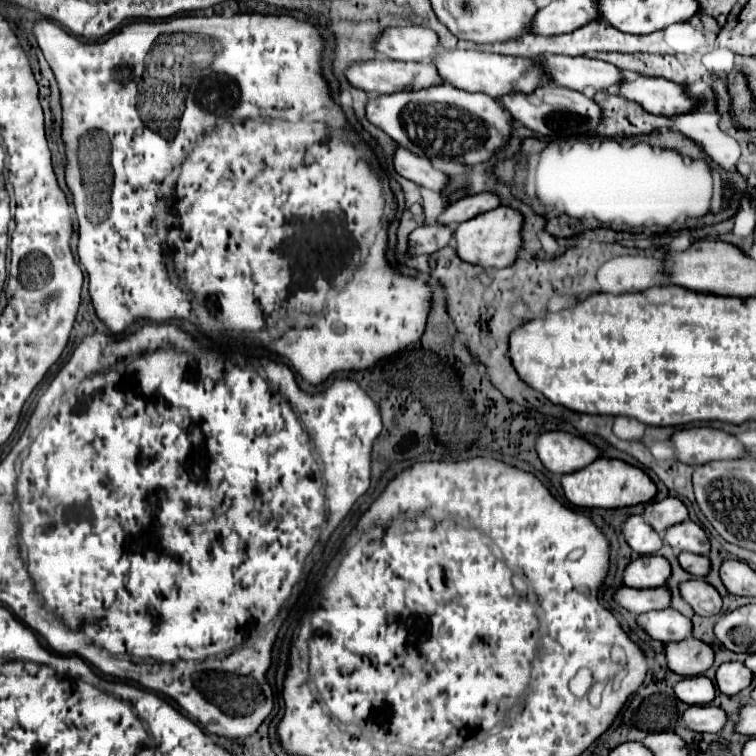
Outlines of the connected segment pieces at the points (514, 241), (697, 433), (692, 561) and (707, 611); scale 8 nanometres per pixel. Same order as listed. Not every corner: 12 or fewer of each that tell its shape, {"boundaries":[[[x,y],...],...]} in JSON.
{"boundaries":[[[483,212],[455,230],[459,258],[507,268],[521,250],[523,214]],[[717,428],[673,434],[677,460],[691,466],[747,458],[747,448]],[[679,554],[681,568],[707,576],[711,560],[707,556]],[[701,578],[685,582],[681,594],[699,616],[721,612],[719,592]]]}

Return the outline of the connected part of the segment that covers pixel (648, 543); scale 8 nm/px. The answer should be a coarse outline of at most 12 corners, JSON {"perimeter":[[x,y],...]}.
{"perimeter":[[631,516],[623,526],[625,540],[637,554],[661,550],[661,536]]}

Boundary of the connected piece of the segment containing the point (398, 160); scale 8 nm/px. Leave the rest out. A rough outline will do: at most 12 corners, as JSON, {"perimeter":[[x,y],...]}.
{"perimeter":[[397,148],[393,164],[401,176],[441,194],[445,172],[427,158]]}

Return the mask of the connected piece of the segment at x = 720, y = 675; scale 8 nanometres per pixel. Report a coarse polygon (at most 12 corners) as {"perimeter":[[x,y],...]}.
{"perimeter":[[741,662],[717,668],[717,688],[727,696],[739,694],[753,674]]}

